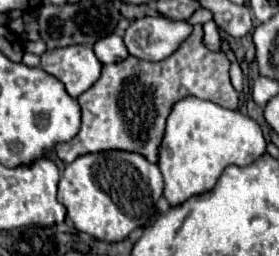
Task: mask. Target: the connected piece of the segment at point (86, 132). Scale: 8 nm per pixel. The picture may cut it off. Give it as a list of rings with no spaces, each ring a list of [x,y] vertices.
[[[196,24],[192,34],[166,60],[148,62],[128,56],[122,62],[106,64],[98,82],[76,98],[82,108],[82,128],[72,140],[56,146],[58,158],[70,164],[78,156],[90,152],[126,150],[142,154],[148,162],[156,164],[166,120],[178,100],[196,94],[196,98],[210,100],[228,110],[238,106],[238,94],[228,78],[228,50],[228,42],[222,42],[222,48],[216,52],[210,50],[204,44],[202,24]]]

